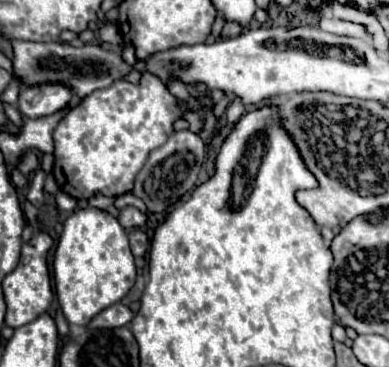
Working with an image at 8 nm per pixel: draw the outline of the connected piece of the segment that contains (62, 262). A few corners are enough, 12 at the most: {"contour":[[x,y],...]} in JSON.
{"contour":[[77,209],[59,235],[55,289],[85,327],[135,283],[119,221]]}

